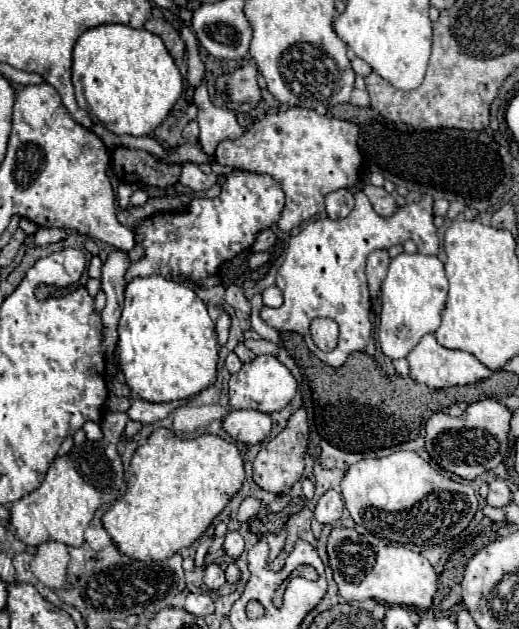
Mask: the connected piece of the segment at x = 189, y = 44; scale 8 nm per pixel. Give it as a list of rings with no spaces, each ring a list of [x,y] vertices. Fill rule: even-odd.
[[[182,24],[182,32],[180,32],[182,40],[186,42],[186,48],[188,48],[188,82],[192,86],[198,86],[204,78],[204,64],[198,56],[198,44],[196,44],[196,38],[194,34],[190,32],[188,26]]]

